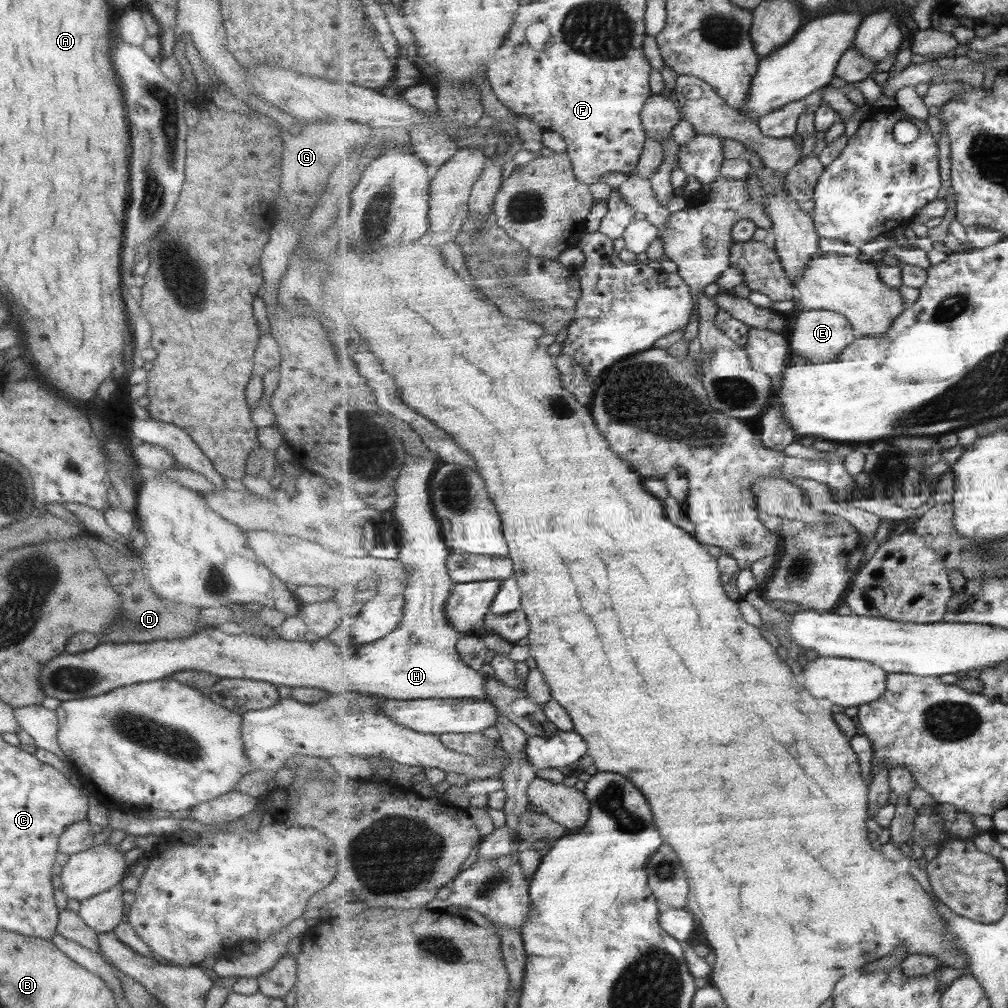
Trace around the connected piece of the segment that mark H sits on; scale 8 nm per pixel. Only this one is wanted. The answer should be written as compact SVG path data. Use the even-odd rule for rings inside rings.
M436 455L433 457L406 458L397 488L397 503L391 510L398 522L396 543L400 552L399 562L405 566L407 572L407 591L405 591L405 608L403 620L399 628L385 638L369 644L335 644L330 640L309 637L303 641L290 641L279 639L261 639L255 634L243 632L240 635L223 633L220 627L207 627L202 633L191 636L171 639L156 640L146 643L112 643L100 642L85 652L71 654L61 652L59 656L49 660L39 674L38 682L43 695L56 700L74 700L88 698L89 696L103 695L112 689L137 684L137 682L150 682L162 680L175 672L183 670L202 671L204 674L222 678L245 678L249 681L263 681L275 686L319 688L328 694L361 692L377 697L396 700L429 700L429 699L455 699L455 700L486 700L486 681L478 669L471 668L459 654L457 643L463 636L459 633L449 617L446 608L452 588L456 585L451 578L448 568L448 558L451 548L444 540L442 525L434 512L430 482L433 478Z

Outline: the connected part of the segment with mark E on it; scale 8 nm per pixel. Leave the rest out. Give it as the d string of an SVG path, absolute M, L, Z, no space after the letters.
M809 310L801 311L798 315L789 345L792 352L801 356L805 362L821 364L838 361L842 357L844 350L858 339L859 335L854 330L851 320L847 316L843 316L841 312Z

